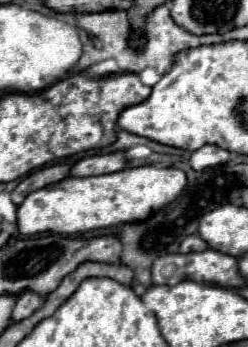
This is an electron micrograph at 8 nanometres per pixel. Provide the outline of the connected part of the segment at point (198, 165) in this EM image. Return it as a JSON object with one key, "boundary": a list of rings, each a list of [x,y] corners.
{"boundary":[[[203,145],[201,149],[193,151],[191,153],[191,167],[195,171],[201,171],[205,167],[215,167],[215,165],[221,165],[221,163],[227,163],[229,161],[229,151],[217,147],[217,145]]]}

